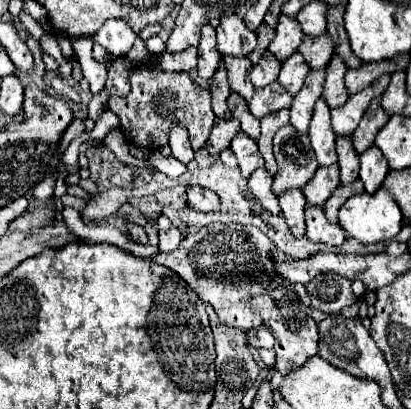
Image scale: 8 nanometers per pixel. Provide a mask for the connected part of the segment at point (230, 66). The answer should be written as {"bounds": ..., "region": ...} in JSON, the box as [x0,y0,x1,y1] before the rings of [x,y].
{"bounds":[223,55,255,101],"region":[[[223,55],[223,63],[225,69],[229,73],[229,85],[235,93],[239,93],[245,101],[251,101],[255,89],[249,81],[249,69],[251,69],[251,61],[247,57],[231,57],[231,55]]]}

